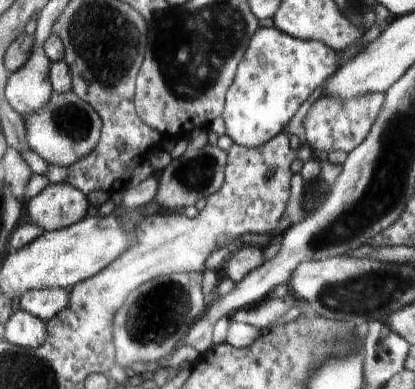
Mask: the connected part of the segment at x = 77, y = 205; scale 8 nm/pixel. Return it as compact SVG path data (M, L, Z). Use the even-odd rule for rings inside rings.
M67 182L50 183L40 193L26 202L29 217L33 219L35 225L38 225L41 230L47 231L65 229L81 221L87 215L87 209L90 206L87 196Z

